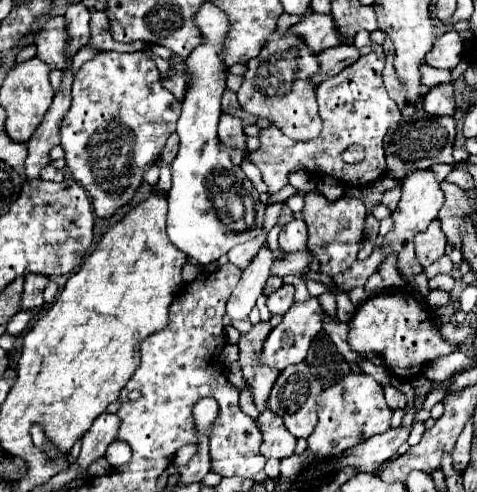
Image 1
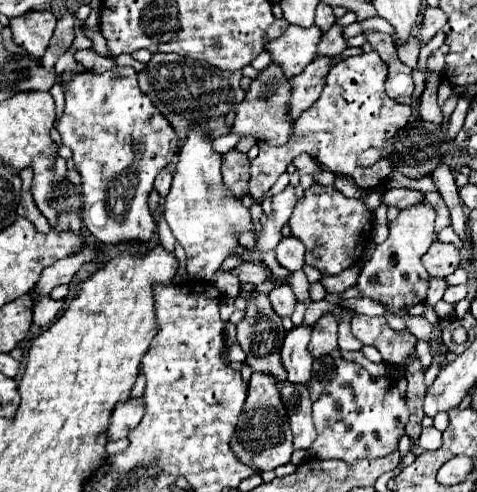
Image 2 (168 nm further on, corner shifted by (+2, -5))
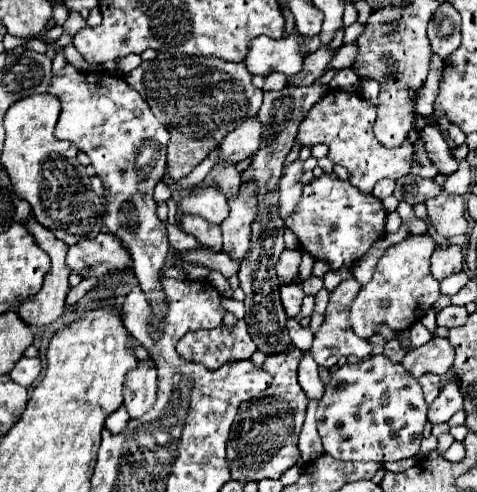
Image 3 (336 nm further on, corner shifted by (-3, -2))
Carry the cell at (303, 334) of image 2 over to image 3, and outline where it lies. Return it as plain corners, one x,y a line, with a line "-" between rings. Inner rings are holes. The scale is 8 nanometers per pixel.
304,354
300,362
298,382
310,400
320,400
320,396
324,396
324,384
318,376
318,364
312,360
310,354

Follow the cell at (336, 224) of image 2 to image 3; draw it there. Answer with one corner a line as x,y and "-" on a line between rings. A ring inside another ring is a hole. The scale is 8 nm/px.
330,172
330,174
322,174
322,176
314,178
312,182
308,182
304,186
300,204
294,208
292,216
288,216
286,228
290,228
298,236
300,246
308,254
312,254
318,260
326,260
332,270
340,270
340,268
352,268
354,262
360,260
368,252
368,248
384,234
386,216
388,216
388,212
384,210
384,206
378,198
374,198
372,194
362,194
356,186
340,180
334,172

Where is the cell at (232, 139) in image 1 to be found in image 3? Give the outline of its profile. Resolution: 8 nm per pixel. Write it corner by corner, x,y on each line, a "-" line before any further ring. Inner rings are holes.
242,184
238,196
230,200
230,216
222,222
224,252
242,262
250,248
250,224
256,218
256,184

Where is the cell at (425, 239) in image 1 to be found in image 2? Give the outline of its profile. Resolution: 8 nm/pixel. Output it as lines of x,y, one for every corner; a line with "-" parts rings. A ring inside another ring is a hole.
433,241
429,251
423,255
423,265
429,275
433,277
447,277
459,267
461,255
451,243

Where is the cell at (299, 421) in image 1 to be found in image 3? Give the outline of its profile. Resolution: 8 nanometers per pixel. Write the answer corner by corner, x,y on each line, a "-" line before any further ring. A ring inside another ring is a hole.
312,400
308,404
306,420
304,420
304,426
300,432
300,440
298,440
298,448
302,452
304,462
312,462
312,460
316,460
316,456
324,454
324,448
322,448
322,442
320,442
320,436
316,430
316,416
314,414
316,414
316,402

